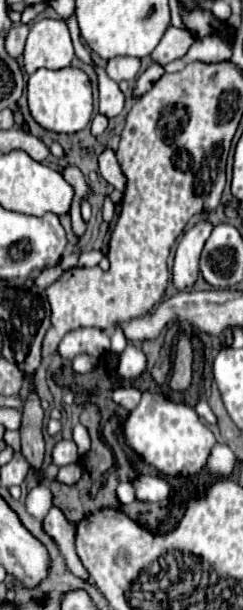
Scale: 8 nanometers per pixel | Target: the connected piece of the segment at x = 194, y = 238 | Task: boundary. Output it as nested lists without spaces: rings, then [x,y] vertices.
[[[201,219],[191,229],[187,229],[185,235],[181,237],[175,253],[175,263],[173,263],[173,285],[177,289],[189,287],[197,281],[199,255],[211,231],[213,231],[213,223],[207,219]]]

